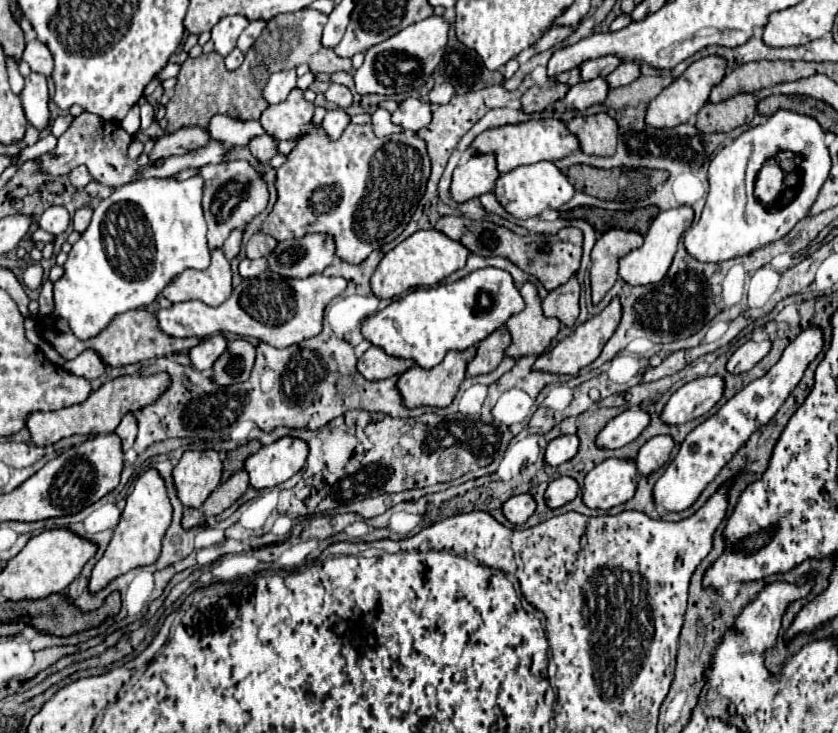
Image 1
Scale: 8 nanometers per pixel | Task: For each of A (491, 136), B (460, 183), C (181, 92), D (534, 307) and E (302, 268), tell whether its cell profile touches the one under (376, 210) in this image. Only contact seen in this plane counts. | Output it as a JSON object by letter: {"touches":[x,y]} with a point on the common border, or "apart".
{"A":"apart","B":"apart","C":{"touches":[262,111]},"D":"apart","E":{"touches":[314,232]}}

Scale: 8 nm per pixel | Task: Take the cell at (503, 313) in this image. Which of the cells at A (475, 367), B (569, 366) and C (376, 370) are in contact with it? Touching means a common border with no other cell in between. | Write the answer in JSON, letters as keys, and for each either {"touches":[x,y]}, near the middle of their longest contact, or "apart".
{"A":{"touches":[490,333]},"B":"apart","C":{"touches":[393,355]}}

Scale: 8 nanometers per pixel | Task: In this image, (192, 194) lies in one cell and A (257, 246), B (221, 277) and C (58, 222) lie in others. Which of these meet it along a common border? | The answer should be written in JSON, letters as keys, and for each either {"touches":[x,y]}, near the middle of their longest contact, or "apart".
{"A":"apart","B":{"touches":[186,269]},"C":"apart"}

